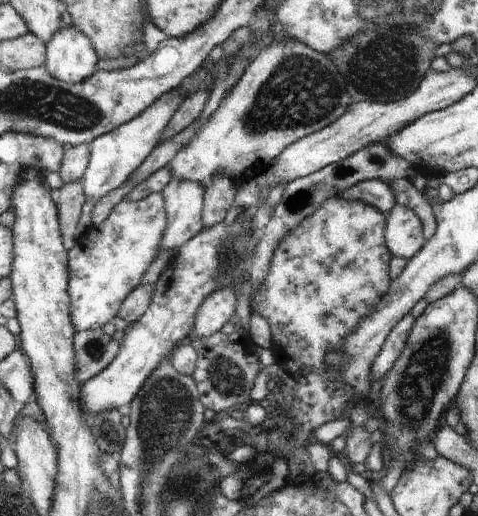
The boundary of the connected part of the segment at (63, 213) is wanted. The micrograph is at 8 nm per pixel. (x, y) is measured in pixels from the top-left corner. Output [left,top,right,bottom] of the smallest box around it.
[51,181,86,250]

